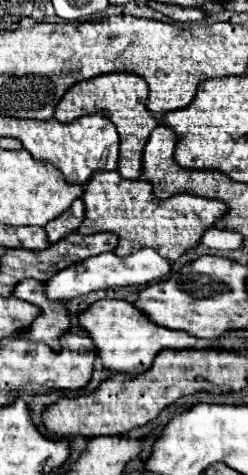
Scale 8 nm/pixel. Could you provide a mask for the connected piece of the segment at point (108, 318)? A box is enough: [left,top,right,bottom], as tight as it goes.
[77,299,197,373]

